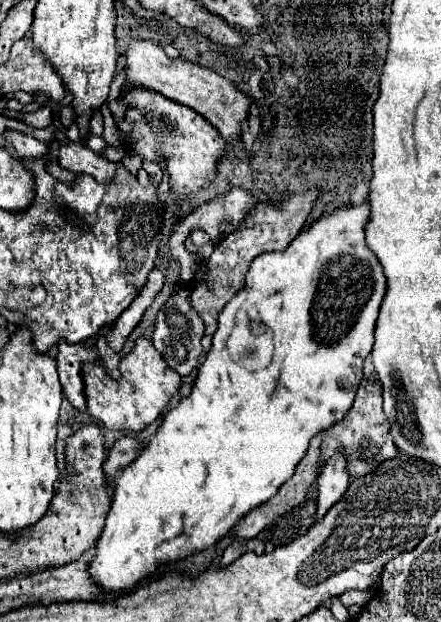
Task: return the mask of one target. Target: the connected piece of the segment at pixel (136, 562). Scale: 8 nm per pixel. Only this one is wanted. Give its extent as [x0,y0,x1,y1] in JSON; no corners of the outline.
[87,203,387,593]

